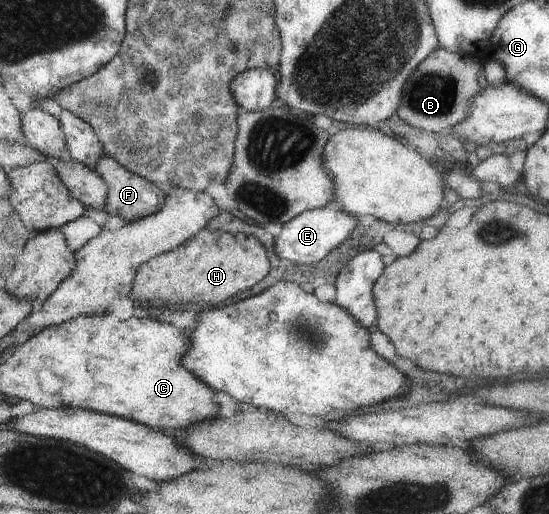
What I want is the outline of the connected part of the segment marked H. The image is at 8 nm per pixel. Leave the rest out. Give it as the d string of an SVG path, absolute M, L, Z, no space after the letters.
M203 227L183 244L141 263L132 278L128 297L141 303L149 300L179 305L194 302L213 308L239 290L257 284L269 269L268 253L254 236L232 235Z

